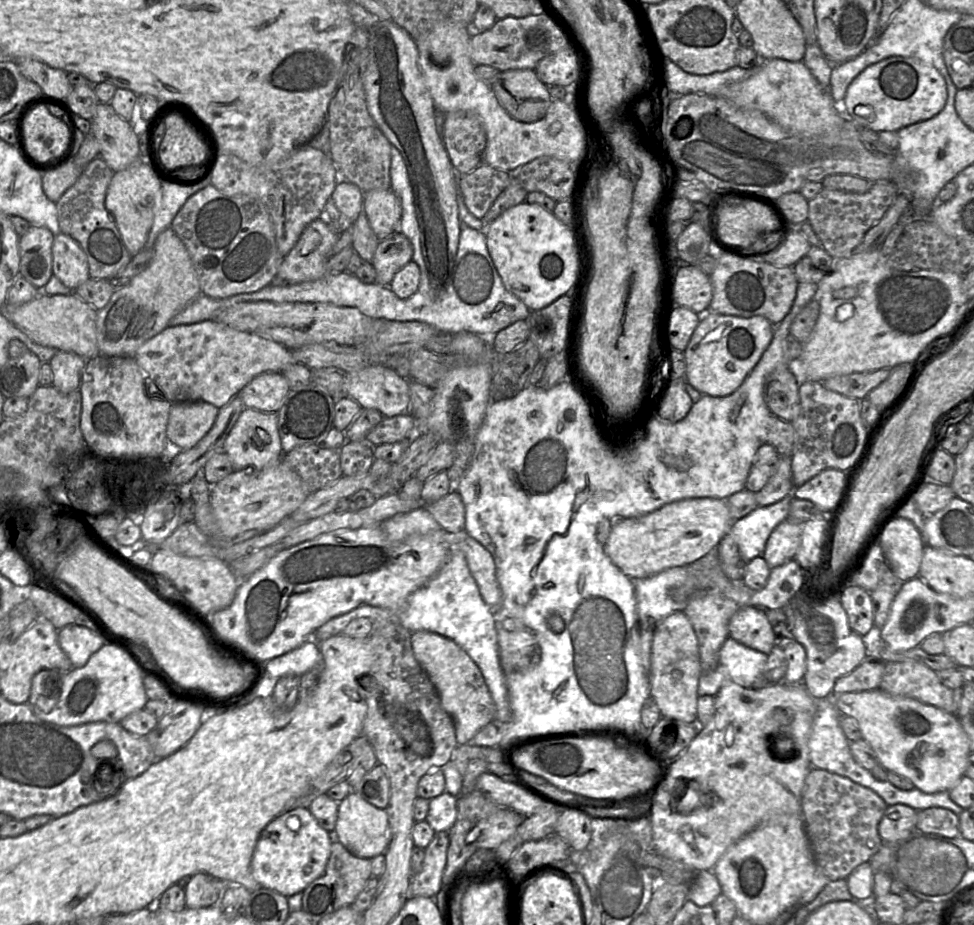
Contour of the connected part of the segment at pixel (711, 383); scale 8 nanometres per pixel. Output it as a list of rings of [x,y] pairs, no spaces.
[[[707,311],[683,351],[686,382],[701,394],[731,394],[743,383],[768,348],[775,326],[763,316],[740,317]]]

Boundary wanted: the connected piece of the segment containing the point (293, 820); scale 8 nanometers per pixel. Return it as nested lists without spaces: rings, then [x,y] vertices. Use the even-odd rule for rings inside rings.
[[[298,807],[279,815],[262,830],[251,860],[251,872],[262,888],[274,890],[286,897],[302,893],[325,872],[331,839],[308,808]]]

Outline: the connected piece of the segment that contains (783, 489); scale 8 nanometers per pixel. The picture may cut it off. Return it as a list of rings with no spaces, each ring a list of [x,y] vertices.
[[[780,456],[778,466],[765,486],[755,493],[758,507],[772,505],[792,494],[791,457]]]

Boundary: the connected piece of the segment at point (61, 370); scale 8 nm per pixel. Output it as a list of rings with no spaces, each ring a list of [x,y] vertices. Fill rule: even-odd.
[[[57,351],[49,363],[53,387],[65,394],[80,388],[86,359],[73,352]]]

